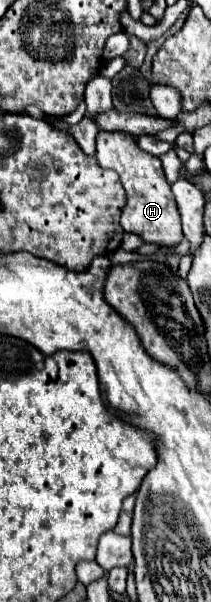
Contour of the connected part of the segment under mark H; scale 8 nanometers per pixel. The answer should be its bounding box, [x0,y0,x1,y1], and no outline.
[96,132,182,248]

